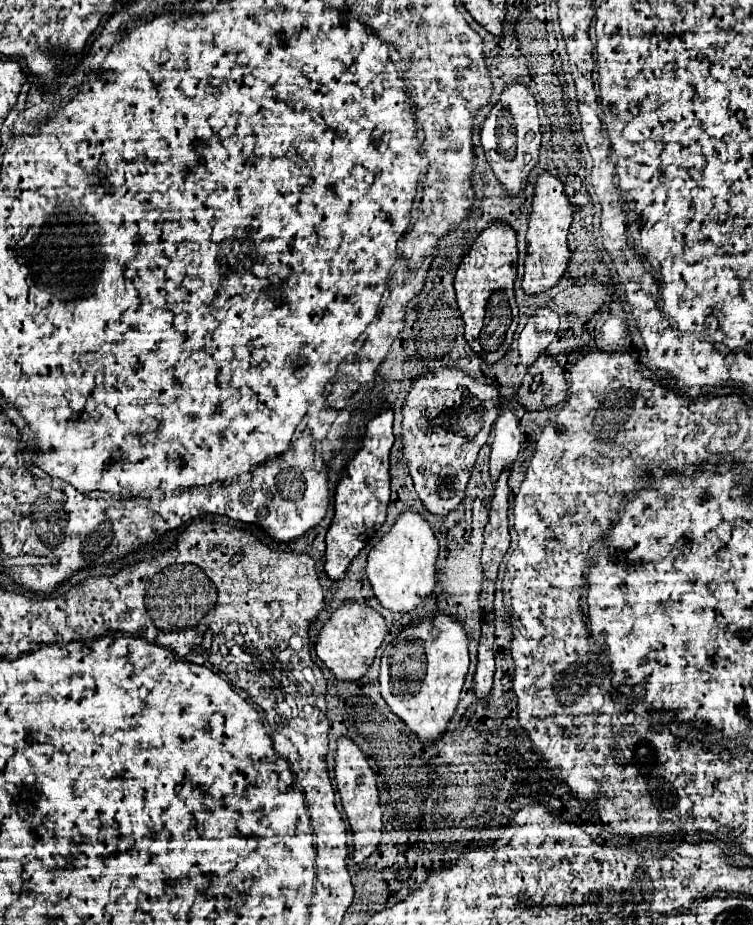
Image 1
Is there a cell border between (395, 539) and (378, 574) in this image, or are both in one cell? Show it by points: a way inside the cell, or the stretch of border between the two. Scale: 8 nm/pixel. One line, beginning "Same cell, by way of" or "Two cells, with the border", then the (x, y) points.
Same cell, by way of (387, 559)

